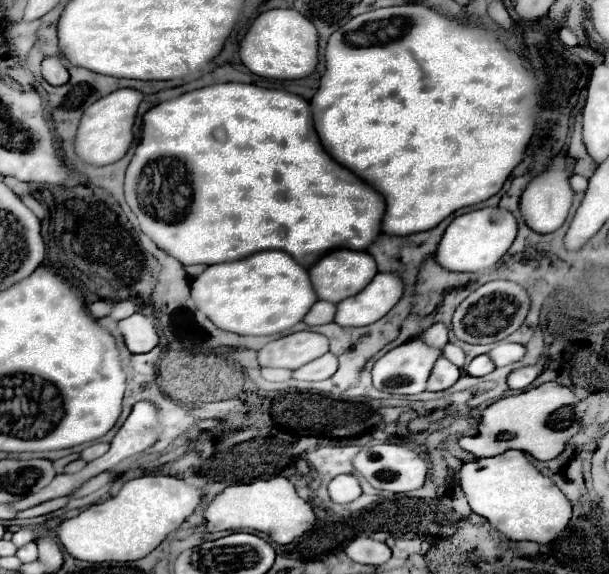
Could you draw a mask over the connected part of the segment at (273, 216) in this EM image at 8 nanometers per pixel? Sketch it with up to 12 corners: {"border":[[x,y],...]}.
{"border":[[305,98],[143,116],[145,232],[181,264],[367,250],[385,198]]}

